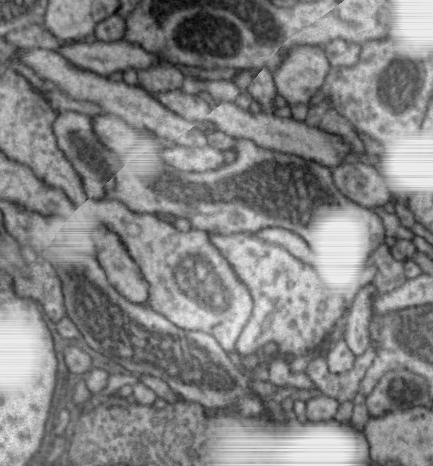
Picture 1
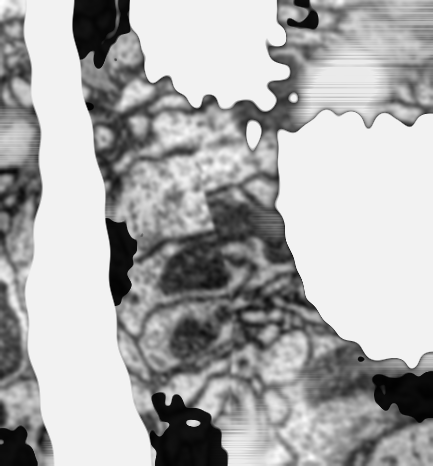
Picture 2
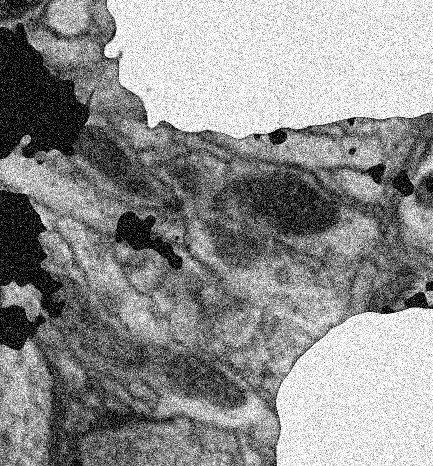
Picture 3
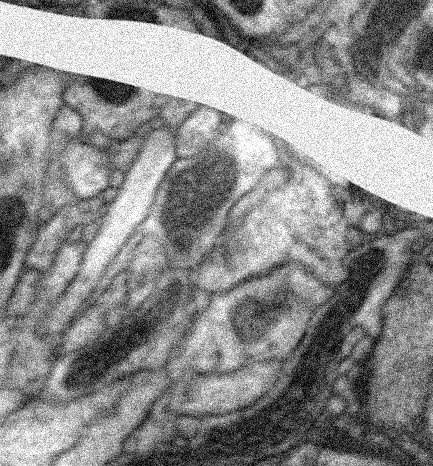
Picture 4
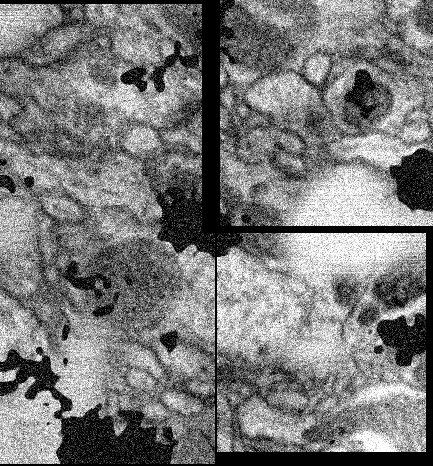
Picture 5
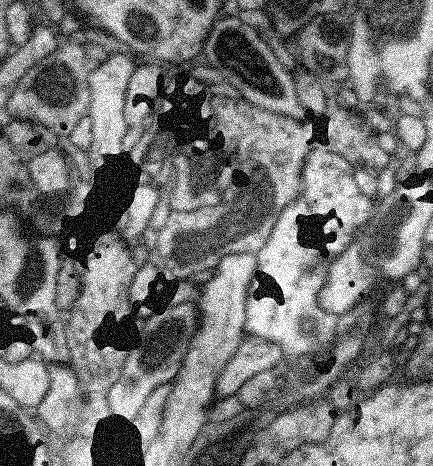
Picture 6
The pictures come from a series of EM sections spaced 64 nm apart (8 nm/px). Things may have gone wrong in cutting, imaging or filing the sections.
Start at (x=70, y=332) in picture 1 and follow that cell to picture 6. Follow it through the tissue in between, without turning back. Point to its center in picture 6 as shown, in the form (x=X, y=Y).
(x=341, y=394)

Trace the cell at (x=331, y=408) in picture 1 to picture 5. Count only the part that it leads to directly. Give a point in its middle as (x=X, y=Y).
(x=291, y=401)

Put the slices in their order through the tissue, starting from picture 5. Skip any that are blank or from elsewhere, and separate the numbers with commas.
5, 2, 6, 3, 4, 1

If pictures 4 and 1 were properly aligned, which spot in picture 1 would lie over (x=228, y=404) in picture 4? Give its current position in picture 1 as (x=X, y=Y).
(x=113, y=273)

